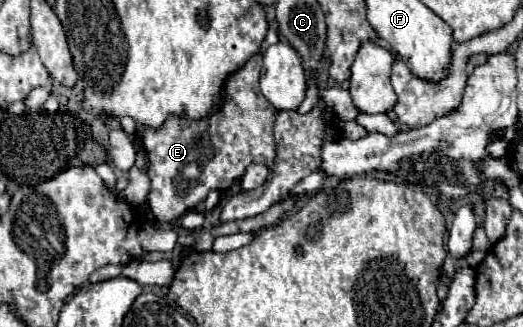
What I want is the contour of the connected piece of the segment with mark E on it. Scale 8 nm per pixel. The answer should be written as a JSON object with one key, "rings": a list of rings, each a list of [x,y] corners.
{"rings":[[[257,54],[225,82],[223,106],[215,114],[199,122],[169,116],[159,130],[141,130],[141,146],[147,152],[151,166],[147,172],[151,178],[147,204],[159,222],[171,224],[179,220],[185,212],[193,210],[201,200],[205,200],[207,192],[213,188],[231,188],[233,182],[241,180],[247,166],[271,166],[275,160],[273,122],[277,110],[261,94],[259,78],[261,56]]]}

